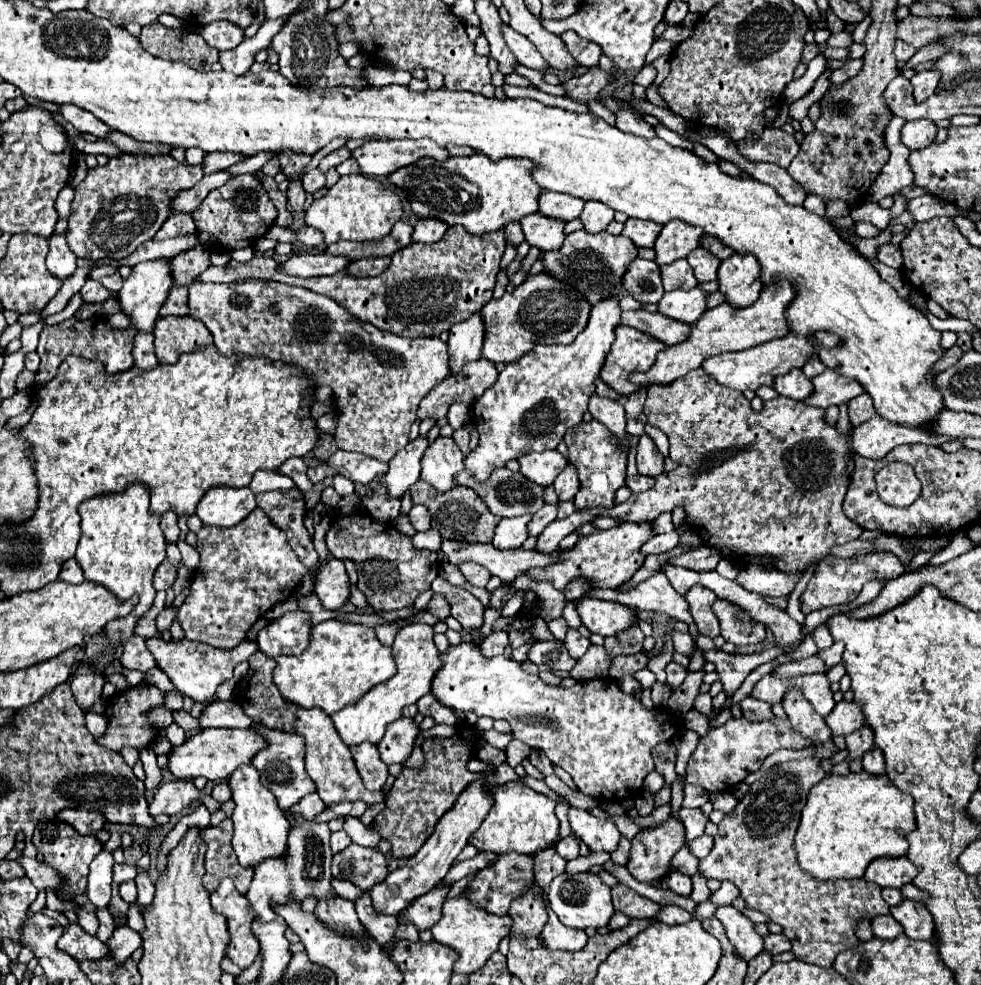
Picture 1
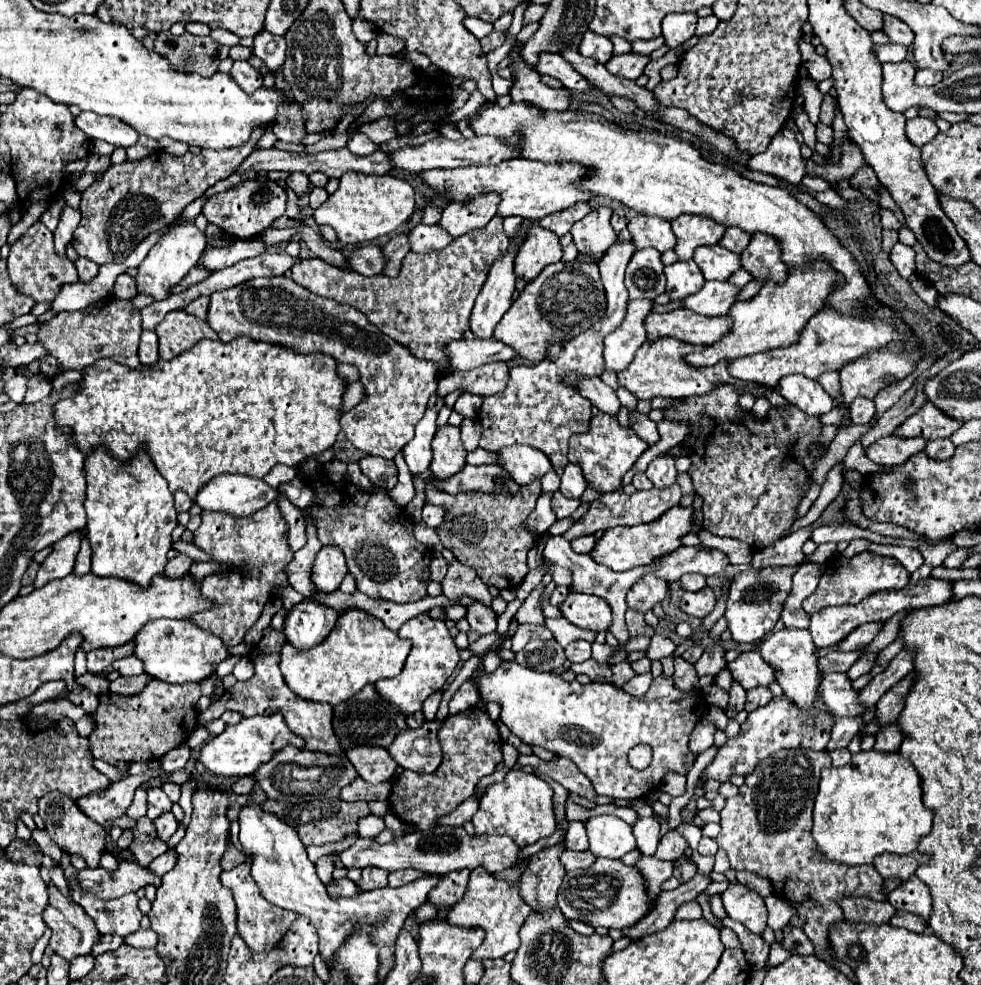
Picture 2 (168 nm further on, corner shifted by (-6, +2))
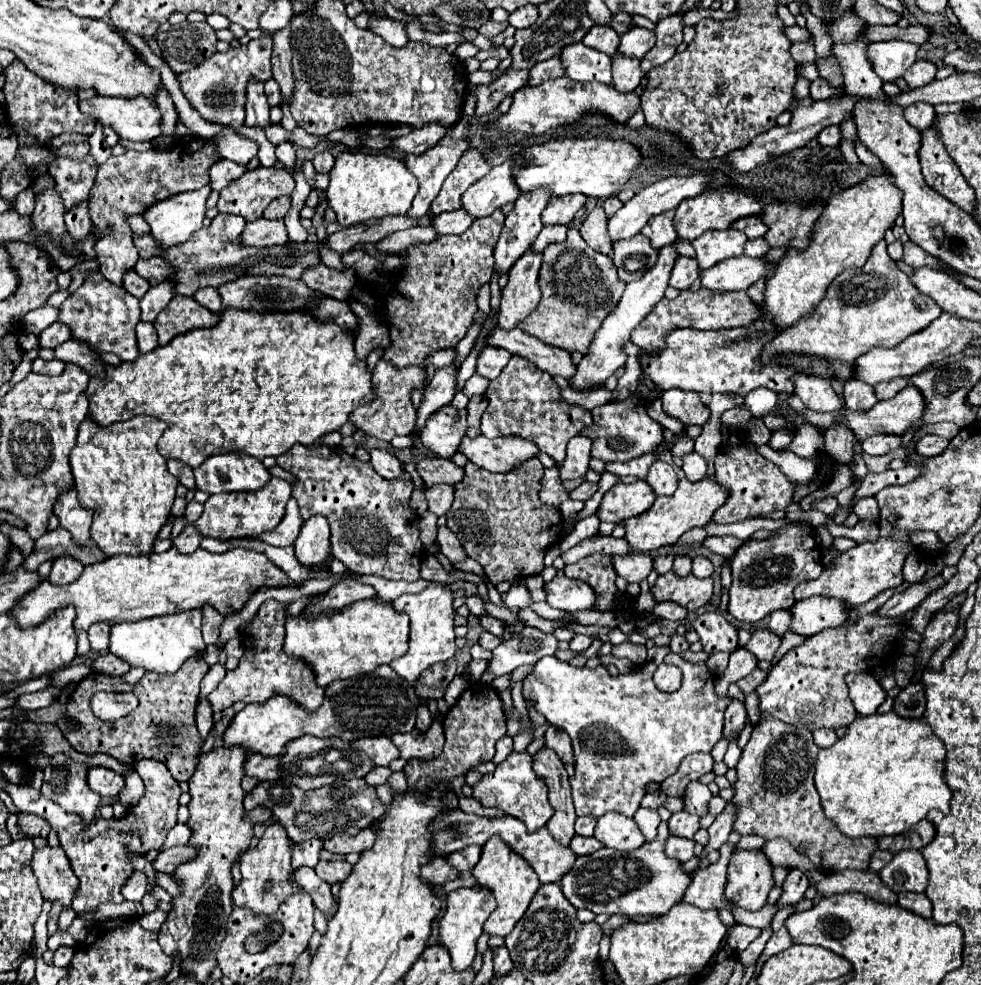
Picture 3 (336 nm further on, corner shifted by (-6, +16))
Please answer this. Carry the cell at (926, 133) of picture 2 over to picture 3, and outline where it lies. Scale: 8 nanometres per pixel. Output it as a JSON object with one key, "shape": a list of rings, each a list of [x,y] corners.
{"shape":[[[918,102],[918,104],[912,104],[912,106],[904,108],[904,118],[906,118],[914,128],[924,130],[924,128],[928,128],[928,124],[934,122],[936,112],[934,112],[934,106],[932,106],[932,104]]]}

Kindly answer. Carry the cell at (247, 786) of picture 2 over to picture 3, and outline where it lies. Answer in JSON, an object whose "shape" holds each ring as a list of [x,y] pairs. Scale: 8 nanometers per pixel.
{"shape":[[[248,756],[246,774],[256,776],[258,780],[276,780],[280,778],[280,756]]]}

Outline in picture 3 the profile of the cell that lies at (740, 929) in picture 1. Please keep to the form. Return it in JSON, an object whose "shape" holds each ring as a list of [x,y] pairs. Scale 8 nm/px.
{"shape":[[[736,850],[728,864],[726,898],[744,910],[760,910],[774,886],[772,864],[760,850]]]}

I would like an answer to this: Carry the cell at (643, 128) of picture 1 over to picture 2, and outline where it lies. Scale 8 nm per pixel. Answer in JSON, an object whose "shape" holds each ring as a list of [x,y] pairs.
{"shape":[[[610,96],[610,100],[624,114],[634,114],[636,112],[636,104],[632,100],[626,100],[626,98],[620,98],[620,96]]]}

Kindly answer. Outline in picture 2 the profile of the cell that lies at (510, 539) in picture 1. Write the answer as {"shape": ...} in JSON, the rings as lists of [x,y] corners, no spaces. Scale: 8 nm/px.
{"shape":[[[540,494],[536,508],[532,510],[532,514],[524,522],[524,528],[530,530],[534,536],[544,534],[556,522],[556,516],[550,508],[550,500],[552,500],[552,494]]]}

